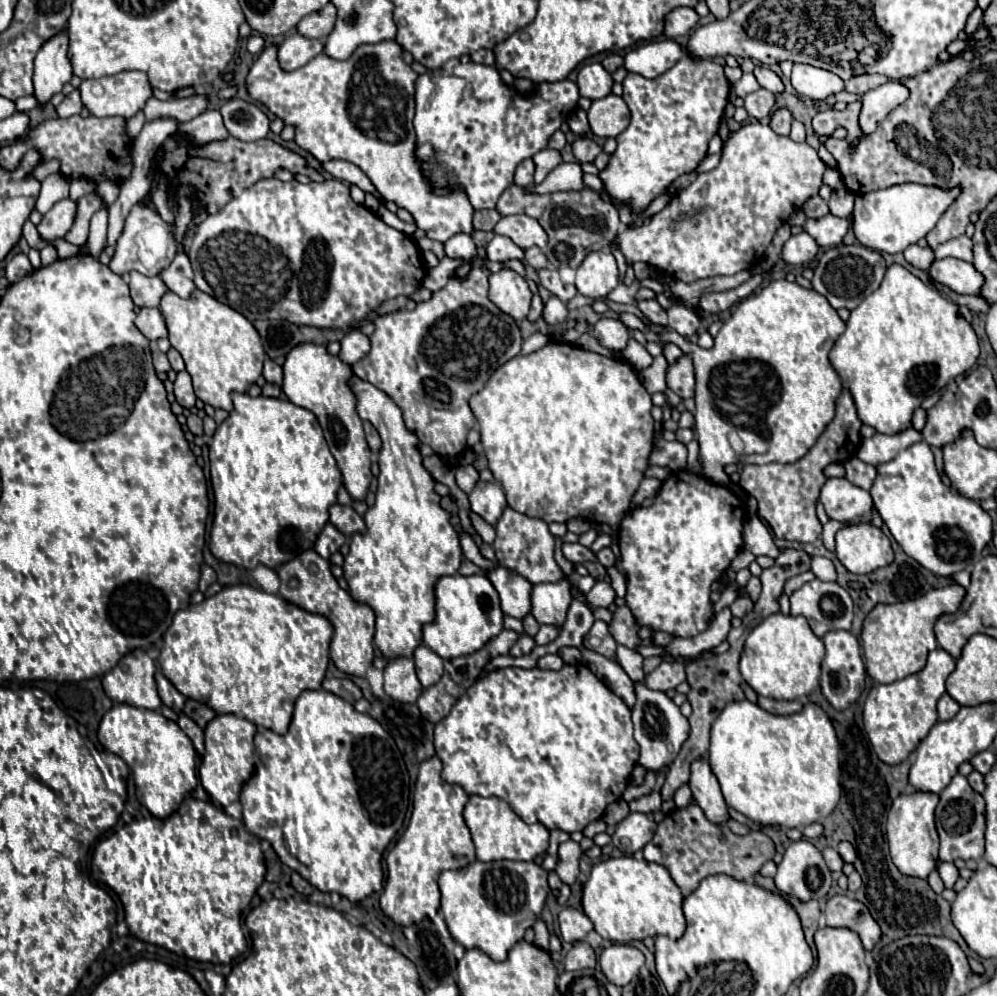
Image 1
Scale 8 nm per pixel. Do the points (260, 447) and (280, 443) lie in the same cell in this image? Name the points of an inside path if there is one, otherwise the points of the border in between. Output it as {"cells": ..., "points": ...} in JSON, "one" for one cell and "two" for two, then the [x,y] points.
{"cells":"one","points":[[275,432]]}

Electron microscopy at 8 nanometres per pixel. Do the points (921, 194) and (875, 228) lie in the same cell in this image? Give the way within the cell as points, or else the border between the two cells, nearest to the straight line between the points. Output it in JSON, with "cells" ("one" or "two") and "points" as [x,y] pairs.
{"cells":"one","points":[[885,210]]}

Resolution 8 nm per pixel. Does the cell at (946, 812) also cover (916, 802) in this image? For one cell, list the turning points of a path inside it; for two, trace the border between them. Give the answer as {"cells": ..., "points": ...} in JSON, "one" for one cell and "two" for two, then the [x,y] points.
{"cells":"two","points":[[938,858],[940,839],[937,833],[934,814],[940,796]]}

